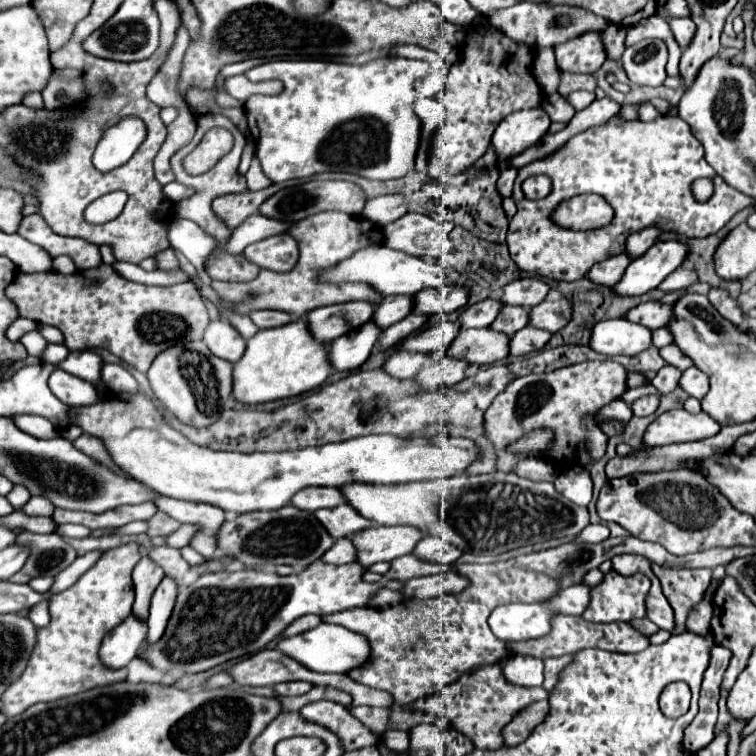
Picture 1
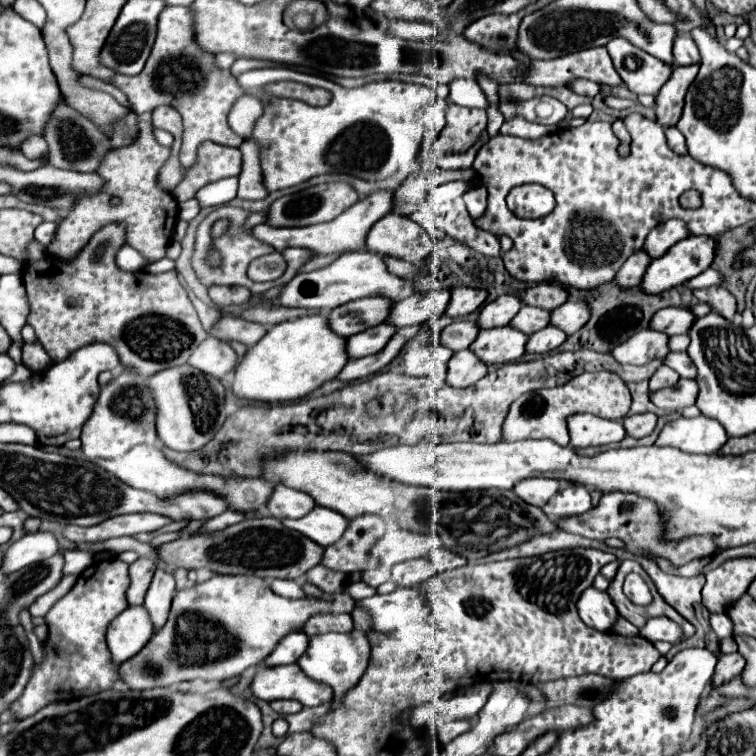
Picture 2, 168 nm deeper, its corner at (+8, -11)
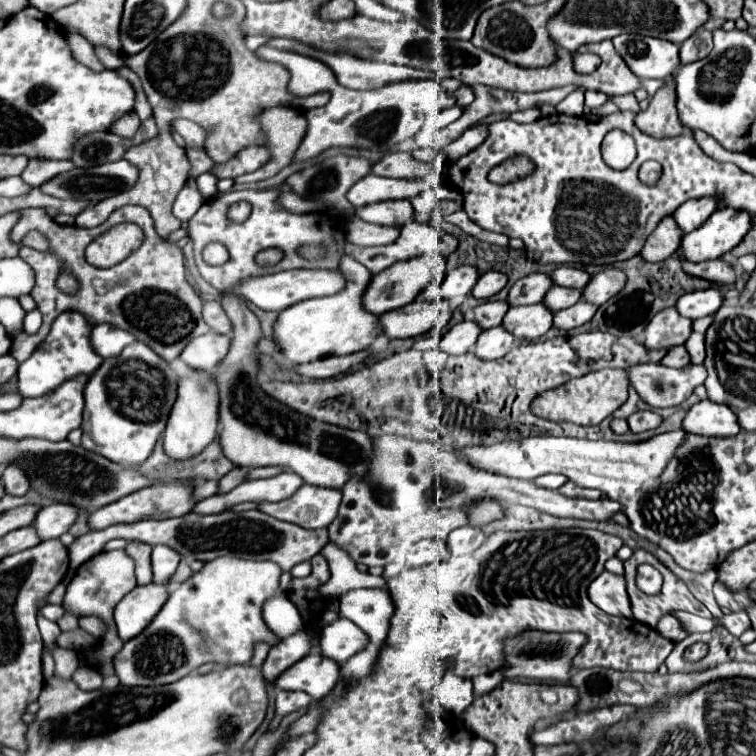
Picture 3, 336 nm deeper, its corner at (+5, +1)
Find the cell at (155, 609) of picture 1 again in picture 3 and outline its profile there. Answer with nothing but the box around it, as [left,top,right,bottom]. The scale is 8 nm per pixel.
[151,544,181,586]

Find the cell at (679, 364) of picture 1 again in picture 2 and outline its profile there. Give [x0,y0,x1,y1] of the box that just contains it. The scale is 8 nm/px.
[664,352,696,378]

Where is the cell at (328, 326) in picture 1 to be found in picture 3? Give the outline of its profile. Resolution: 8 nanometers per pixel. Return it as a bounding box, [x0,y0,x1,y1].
[363,256,445,314]

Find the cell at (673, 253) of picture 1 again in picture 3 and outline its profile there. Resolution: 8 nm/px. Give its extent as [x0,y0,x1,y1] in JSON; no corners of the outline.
[679,208,751,262]

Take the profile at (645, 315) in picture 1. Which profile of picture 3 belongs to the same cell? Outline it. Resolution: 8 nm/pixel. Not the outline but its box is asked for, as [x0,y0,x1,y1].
[675,288,723,320]

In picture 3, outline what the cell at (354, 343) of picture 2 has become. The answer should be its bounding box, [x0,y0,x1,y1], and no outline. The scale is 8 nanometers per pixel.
[379,300,451,338]

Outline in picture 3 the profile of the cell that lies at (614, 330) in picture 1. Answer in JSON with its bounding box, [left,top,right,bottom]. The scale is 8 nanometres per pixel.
[643,308,691,348]

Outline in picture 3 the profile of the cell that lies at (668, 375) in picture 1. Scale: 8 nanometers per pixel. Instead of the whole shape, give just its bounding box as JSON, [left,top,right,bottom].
[661,346,689,368]

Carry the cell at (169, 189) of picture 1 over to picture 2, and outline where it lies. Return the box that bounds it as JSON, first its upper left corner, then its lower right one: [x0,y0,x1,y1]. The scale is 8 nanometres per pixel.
[196,178,238,206]

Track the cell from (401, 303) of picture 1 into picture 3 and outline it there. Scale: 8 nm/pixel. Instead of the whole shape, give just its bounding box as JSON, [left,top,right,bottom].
[417,266,479,302]

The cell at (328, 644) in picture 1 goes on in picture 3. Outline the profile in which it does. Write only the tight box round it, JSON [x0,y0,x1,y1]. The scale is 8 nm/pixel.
[319,616,367,666]

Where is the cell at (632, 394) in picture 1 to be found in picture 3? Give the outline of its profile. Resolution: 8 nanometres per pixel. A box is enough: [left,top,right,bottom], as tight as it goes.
[627,364,707,408]

